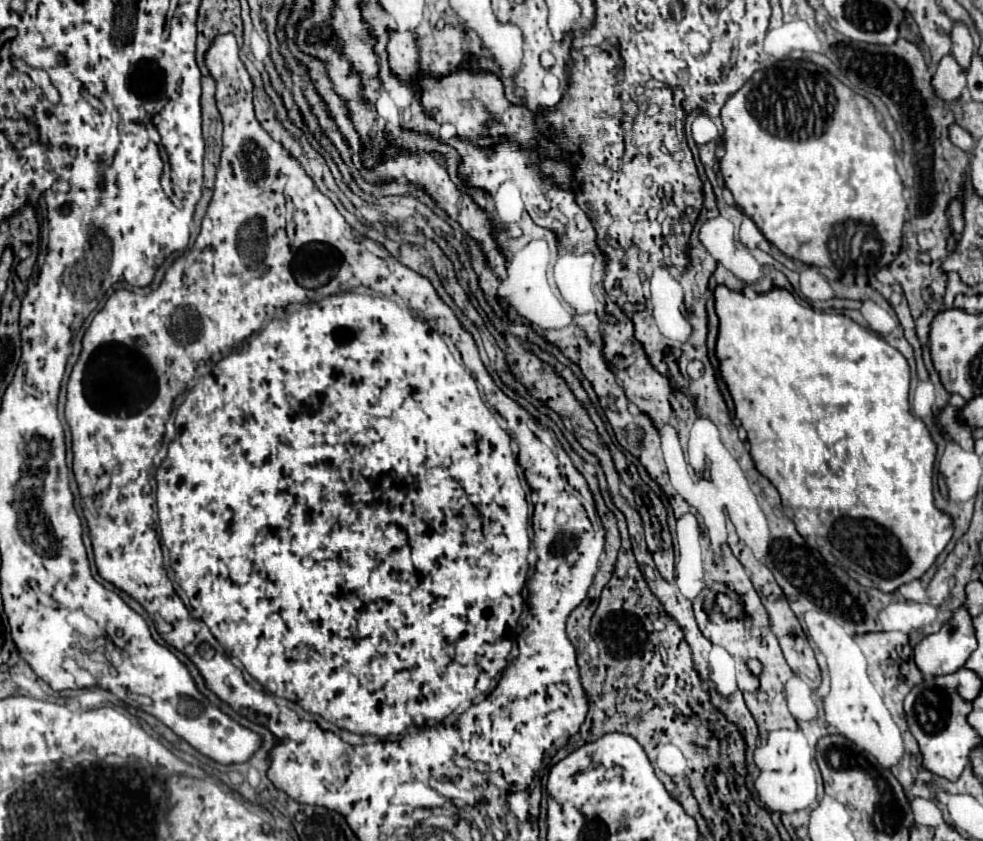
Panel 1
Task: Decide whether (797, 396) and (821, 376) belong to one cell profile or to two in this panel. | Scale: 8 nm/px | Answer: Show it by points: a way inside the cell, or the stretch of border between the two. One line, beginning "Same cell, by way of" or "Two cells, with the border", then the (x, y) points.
Same cell, by way of (809, 388)

